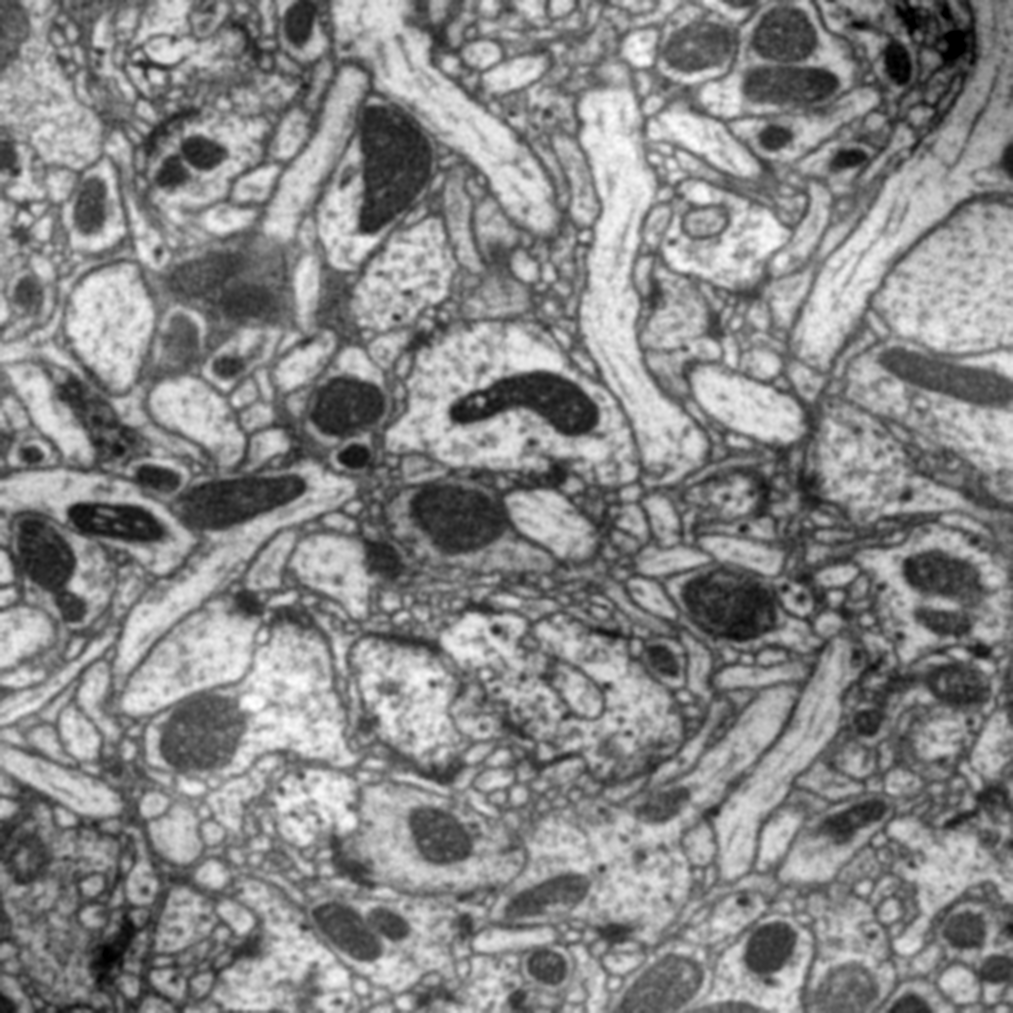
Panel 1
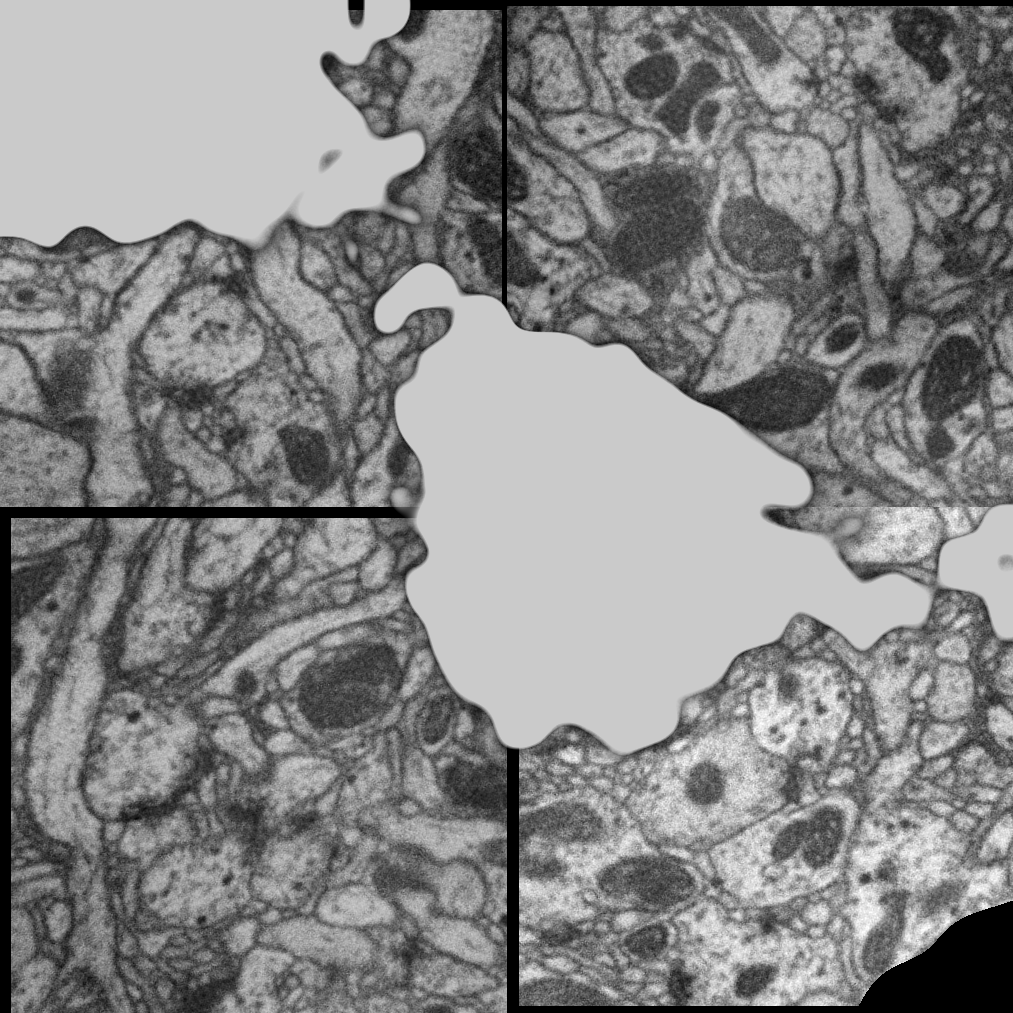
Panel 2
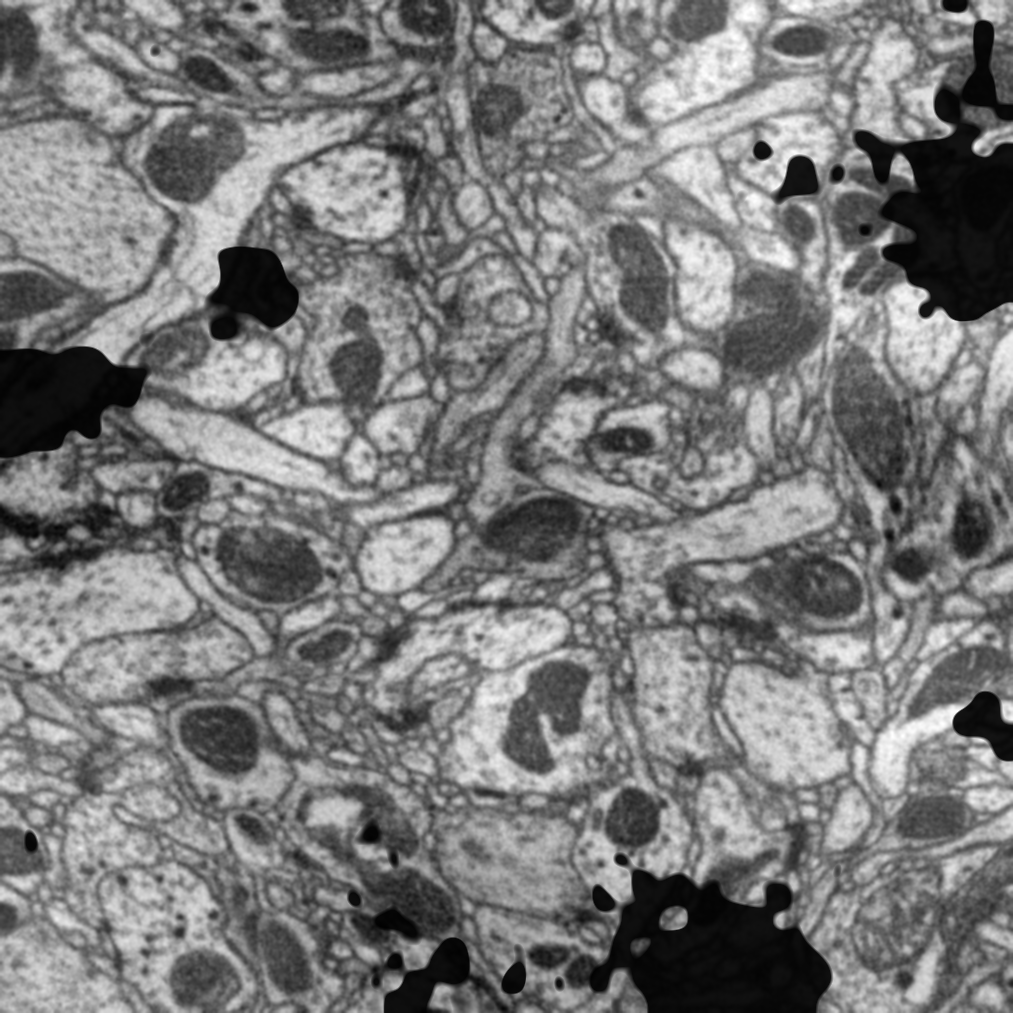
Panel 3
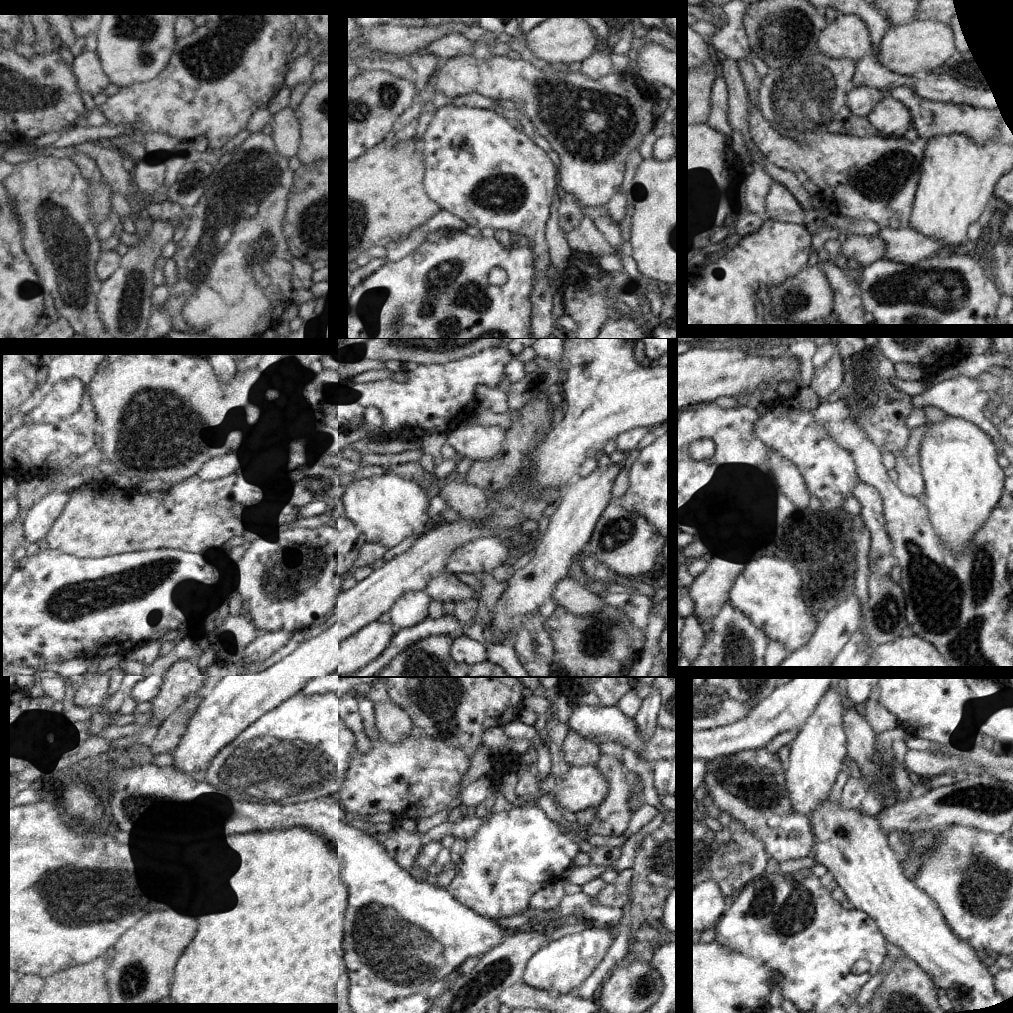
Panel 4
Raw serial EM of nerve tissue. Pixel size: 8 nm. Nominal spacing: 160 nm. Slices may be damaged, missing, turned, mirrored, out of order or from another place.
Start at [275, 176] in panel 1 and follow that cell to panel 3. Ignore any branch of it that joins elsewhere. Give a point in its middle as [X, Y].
[756, 210]

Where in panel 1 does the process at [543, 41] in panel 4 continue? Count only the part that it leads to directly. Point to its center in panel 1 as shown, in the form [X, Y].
[176, 837]

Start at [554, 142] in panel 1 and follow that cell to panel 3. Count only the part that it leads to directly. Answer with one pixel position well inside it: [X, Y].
[473, 207]

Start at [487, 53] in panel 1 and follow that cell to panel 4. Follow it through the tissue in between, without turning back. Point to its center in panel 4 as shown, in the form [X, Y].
[750, 785]

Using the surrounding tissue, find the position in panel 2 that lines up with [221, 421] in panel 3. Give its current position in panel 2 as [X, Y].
[238, 606]

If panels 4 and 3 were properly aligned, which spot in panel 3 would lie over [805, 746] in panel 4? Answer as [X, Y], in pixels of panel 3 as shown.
[640, 155]

